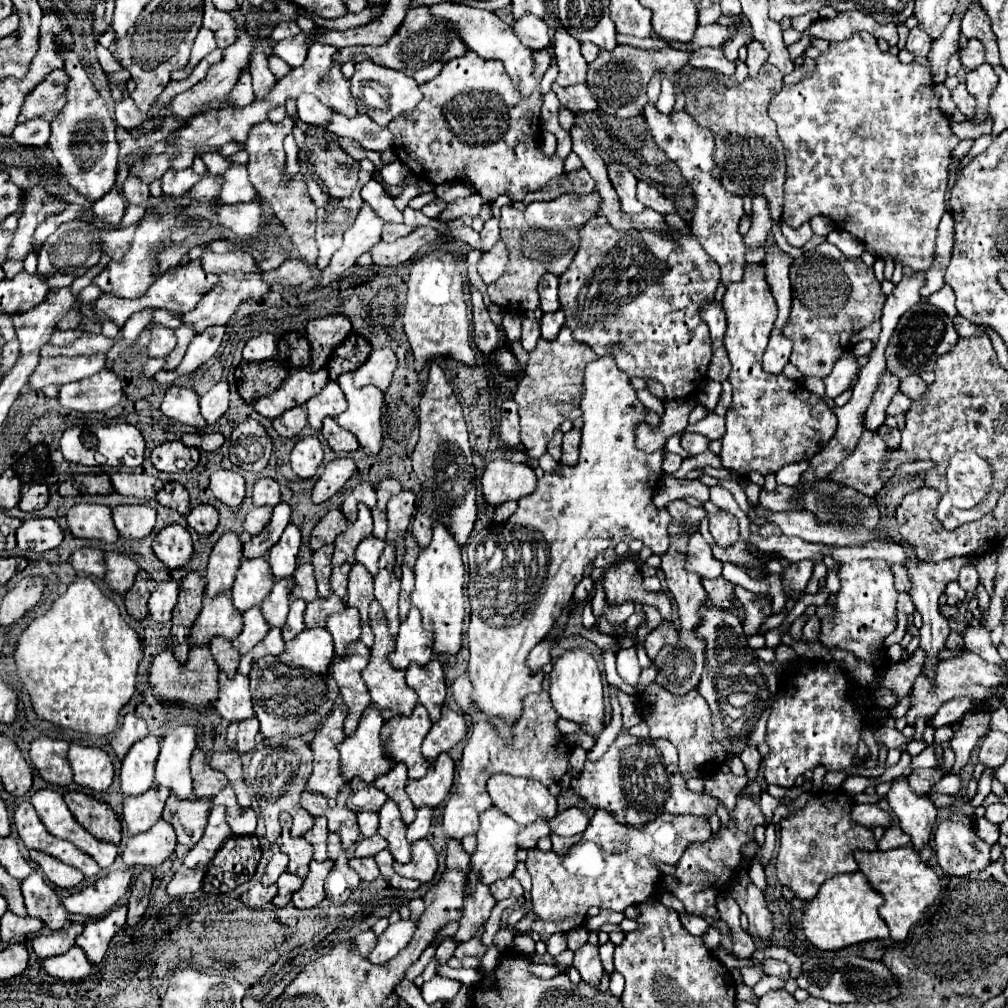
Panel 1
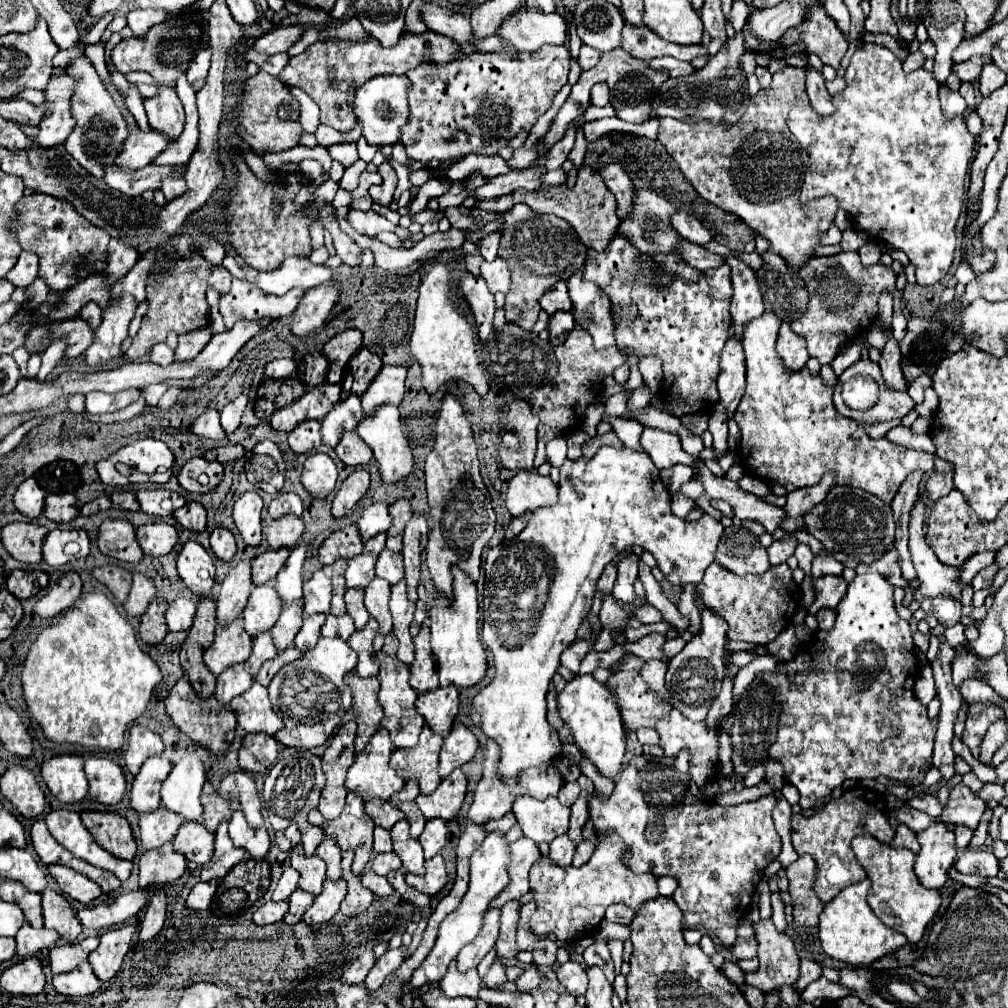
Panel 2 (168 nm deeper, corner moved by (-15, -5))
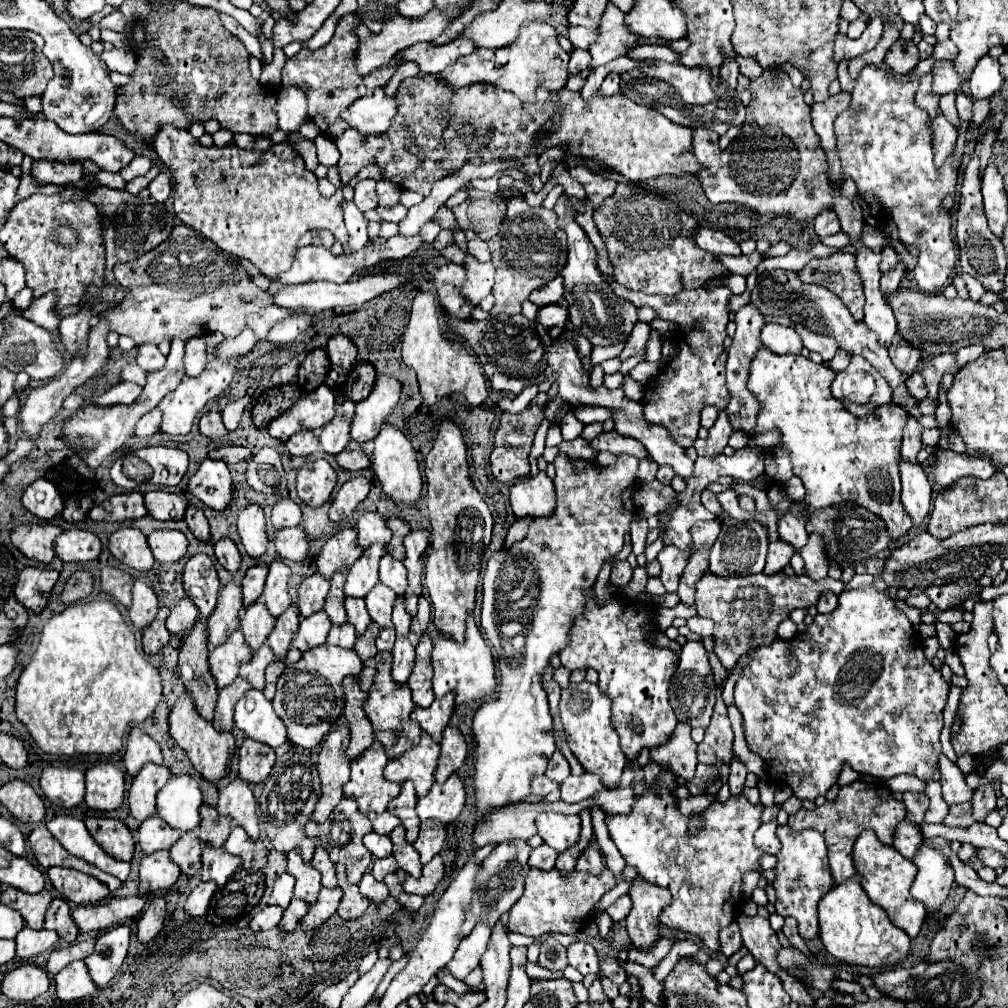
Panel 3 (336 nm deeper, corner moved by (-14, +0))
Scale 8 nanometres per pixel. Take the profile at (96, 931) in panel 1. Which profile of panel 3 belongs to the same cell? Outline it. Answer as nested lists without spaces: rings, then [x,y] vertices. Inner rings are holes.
[[[120,924],[96,940],[96,950],[84,962],[96,986],[106,986],[120,970],[130,942],[130,928]]]

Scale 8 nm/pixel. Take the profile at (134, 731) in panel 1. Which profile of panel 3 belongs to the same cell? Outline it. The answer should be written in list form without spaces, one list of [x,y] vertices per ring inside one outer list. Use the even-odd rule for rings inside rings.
[[[134,726],[128,734],[124,766],[130,776],[136,776],[146,762],[162,764],[162,752],[160,752],[160,746],[142,728]]]

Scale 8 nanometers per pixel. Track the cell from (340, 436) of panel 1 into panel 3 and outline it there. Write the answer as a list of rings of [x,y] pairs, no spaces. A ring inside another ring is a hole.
[[[350,440],[348,446],[336,456],[336,462],[344,470],[364,470],[370,466],[370,460],[362,446],[356,440]]]

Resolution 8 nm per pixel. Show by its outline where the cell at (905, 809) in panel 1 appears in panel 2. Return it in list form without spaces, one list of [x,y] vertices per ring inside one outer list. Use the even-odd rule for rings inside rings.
[[[933,823],[933,827],[917,833],[921,851],[915,859],[915,873],[925,889],[941,891],[947,883],[947,871],[955,863],[955,833],[947,831],[943,823]]]

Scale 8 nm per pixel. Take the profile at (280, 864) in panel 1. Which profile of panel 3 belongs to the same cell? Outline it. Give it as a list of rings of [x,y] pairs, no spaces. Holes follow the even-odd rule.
[[[284,872],[274,884],[270,904],[278,904],[278,906],[286,908],[290,904],[290,898],[292,898],[292,888],[294,888],[294,876]]]

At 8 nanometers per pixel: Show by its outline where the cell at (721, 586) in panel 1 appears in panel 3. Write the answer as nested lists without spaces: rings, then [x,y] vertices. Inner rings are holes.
[[[706,572],[696,584],[696,610],[698,616],[714,622],[714,652],[724,668],[730,670],[738,658],[748,652],[748,646],[756,648],[762,644],[772,644],[778,638],[776,630],[780,622],[786,620],[796,608],[814,606],[826,590],[840,594],[844,584],[832,578],[814,582],[808,576],[786,576],[784,572],[772,576],[714,576],[712,572]]]

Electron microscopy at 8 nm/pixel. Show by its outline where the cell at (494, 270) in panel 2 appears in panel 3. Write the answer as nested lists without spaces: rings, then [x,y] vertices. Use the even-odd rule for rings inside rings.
[[[470,256],[470,258],[466,258],[464,268],[468,272],[468,280],[462,286],[462,296],[466,300],[470,300],[472,304],[478,304],[484,296],[488,296],[492,292],[494,264],[492,262],[480,262],[480,260],[474,260],[474,256]]]

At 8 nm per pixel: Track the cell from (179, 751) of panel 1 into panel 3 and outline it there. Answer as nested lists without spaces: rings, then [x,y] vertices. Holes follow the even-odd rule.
[[[172,774],[156,796],[156,814],[180,832],[194,830],[200,824],[198,808],[202,792],[192,774]]]

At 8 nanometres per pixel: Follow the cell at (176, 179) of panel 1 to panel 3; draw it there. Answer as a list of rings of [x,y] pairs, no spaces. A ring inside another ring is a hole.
[[[160,172],[148,186],[150,190],[150,196],[156,200],[156,202],[166,202],[166,198],[170,196],[170,190],[172,190],[172,182],[170,182],[170,176],[166,172]]]

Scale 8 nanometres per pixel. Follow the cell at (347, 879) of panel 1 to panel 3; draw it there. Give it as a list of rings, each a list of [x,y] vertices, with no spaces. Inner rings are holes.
[[[336,864],[336,876],[338,876],[338,886],[344,890],[344,896],[338,906],[338,914],[344,920],[352,920],[352,918],[362,916],[364,910],[368,908],[370,900],[366,900],[366,896],[360,894],[356,884],[350,884],[346,880],[346,868],[342,868],[342,864]]]

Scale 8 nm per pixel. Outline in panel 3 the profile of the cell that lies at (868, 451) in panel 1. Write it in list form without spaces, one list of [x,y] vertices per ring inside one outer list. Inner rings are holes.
[[[766,346],[756,352],[750,364],[748,390],[758,398],[760,412],[756,416],[756,426],[752,436],[778,430],[780,444],[774,448],[786,448],[792,460],[794,474],[804,482],[806,504],[810,508],[826,508],[840,502],[856,502],[886,520],[888,532],[892,538],[906,534],[912,528],[910,516],[906,514],[900,502],[900,468],[898,454],[902,448],[902,430],[908,420],[908,412],[896,404],[878,406],[868,418],[852,416],[840,400],[830,394],[830,384],[836,378],[836,372],[824,364],[814,364],[804,356],[778,356]]]

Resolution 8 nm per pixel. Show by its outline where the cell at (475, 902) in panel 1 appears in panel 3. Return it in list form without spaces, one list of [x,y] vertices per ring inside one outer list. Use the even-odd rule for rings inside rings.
[[[478,922],[474,926],[474,930],[462,940],[462,944],[458,946],[458,952],[454,954],[454,958],[446,966],[454,978],[464,980],[466,974],[480,964],[480,958],[486,952],[486,946],[490,942],[490,936],[492,936],[490,926],[486,926],[482,922]]]

